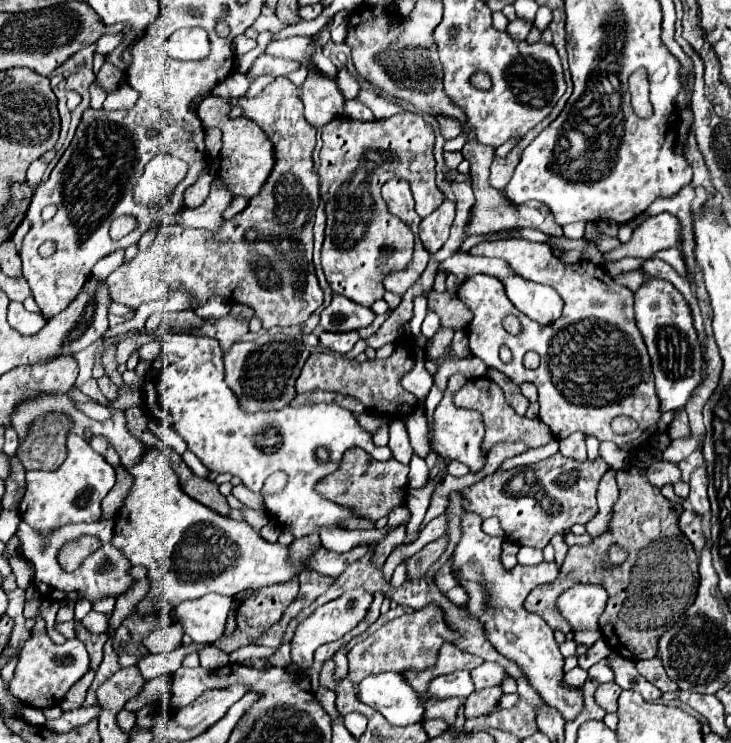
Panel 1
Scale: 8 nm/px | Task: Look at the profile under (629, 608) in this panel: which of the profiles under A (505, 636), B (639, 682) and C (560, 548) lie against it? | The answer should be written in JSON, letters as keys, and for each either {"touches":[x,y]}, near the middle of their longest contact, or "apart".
{"A":{"touches":[536,613]},"B":{"touches":[623,656]},"C":{"touches":[565,558]}}

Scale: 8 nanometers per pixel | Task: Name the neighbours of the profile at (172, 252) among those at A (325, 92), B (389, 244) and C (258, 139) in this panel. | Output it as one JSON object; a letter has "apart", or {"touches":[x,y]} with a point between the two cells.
{"A":{"touches":[302,110]},"B":{"touches":[319,183]},"C":{"touches":[272,146]}}

